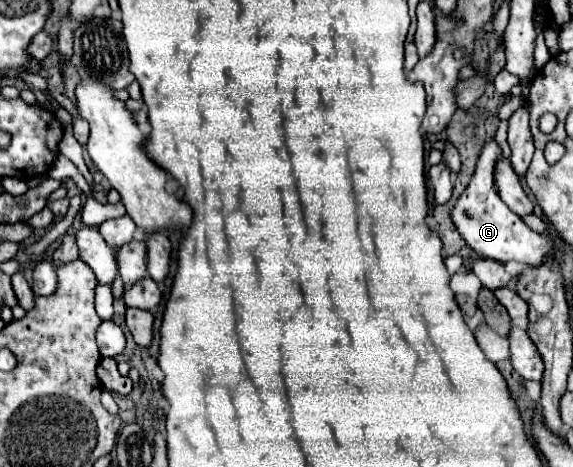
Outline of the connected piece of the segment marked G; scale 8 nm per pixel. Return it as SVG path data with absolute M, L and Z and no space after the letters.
M491 139L489 143L485 143L483 153L477 161L475 173L467 185L467 189L463 191L463 195L457 199L455 207L451 209L451 219L457 227L457 231L461 233L461 237L465 239L467 247L475 253L479 253L481 257L487 259L495 259L495 261L519 261L519 263L527 263L527 265L539 265L543 255L547 251L553 251L553 241L549 237L543 237L535 231L531 231L519 215L515 215L497 195L495 185L493 185L493 163L495 157L499 155L499 147L497 143Z

